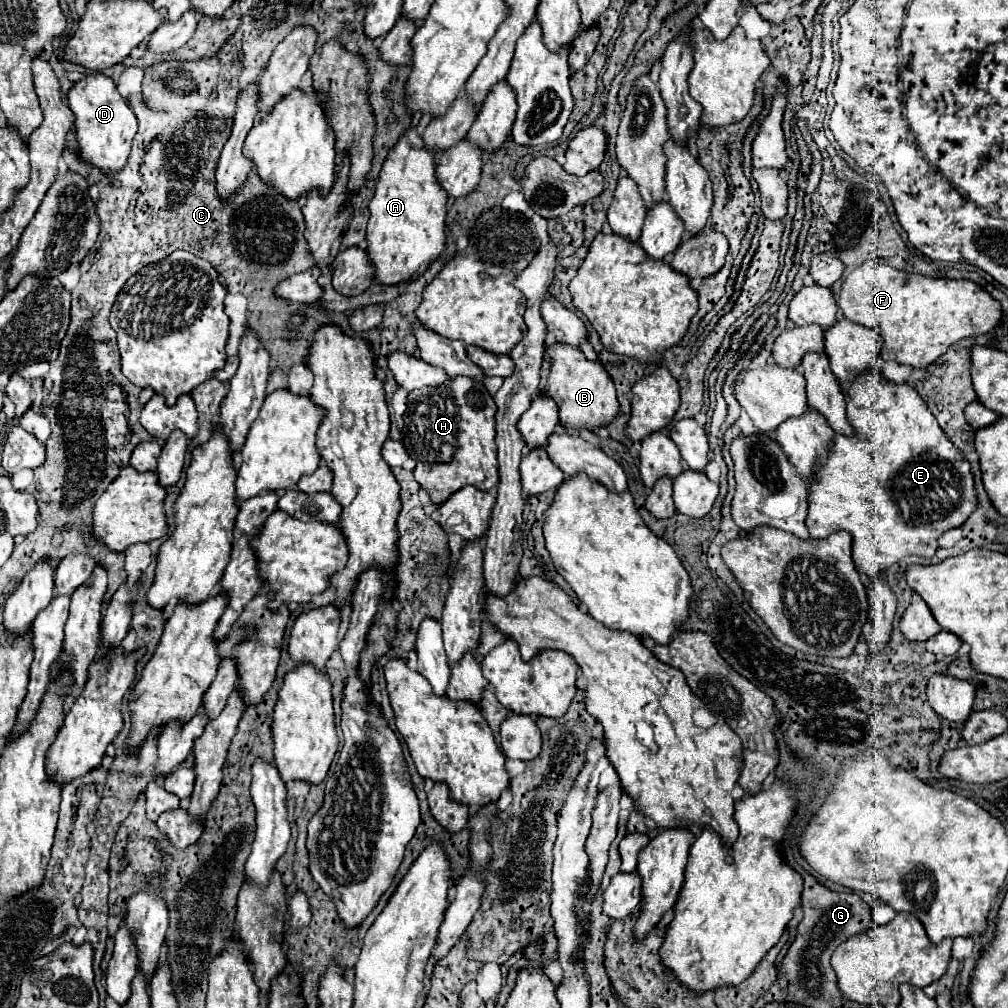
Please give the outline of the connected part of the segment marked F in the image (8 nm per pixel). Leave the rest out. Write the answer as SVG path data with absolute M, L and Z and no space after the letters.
M873 260L863 262L855 268L843 282L837 306L843 310L845 318L879 332L883 338L883 360L895 360L899 364L909 364L913 368L923 368L933 364L939 356L947 352L949 346L963 338L981 336L993 330L1001 320L1001 306L973 280L949 280L949 278L929 278L929 276L907 276L893 266L873 264Z

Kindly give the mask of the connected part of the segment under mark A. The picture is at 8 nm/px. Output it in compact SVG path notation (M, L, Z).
M411 126L383 162L375 196L369 204L371 218L367 226L367 252L377 268L375 276L381 284L411 280L421 264L433 262L443 252L449 194L437 186L435 158L437 152L429 150L417 134L417 126Z

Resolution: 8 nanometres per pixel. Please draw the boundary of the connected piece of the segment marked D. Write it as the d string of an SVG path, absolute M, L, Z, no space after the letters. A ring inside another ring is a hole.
M89 74L75 82L75 86L67 94L67 102L71 112L75 114L75 134L79 142L79 154L89 162L99 166L105 174L111 170L121 170L127 162L131 140L137 132L137 118L129 108L127 100L119 94L117 84L101 74Z

